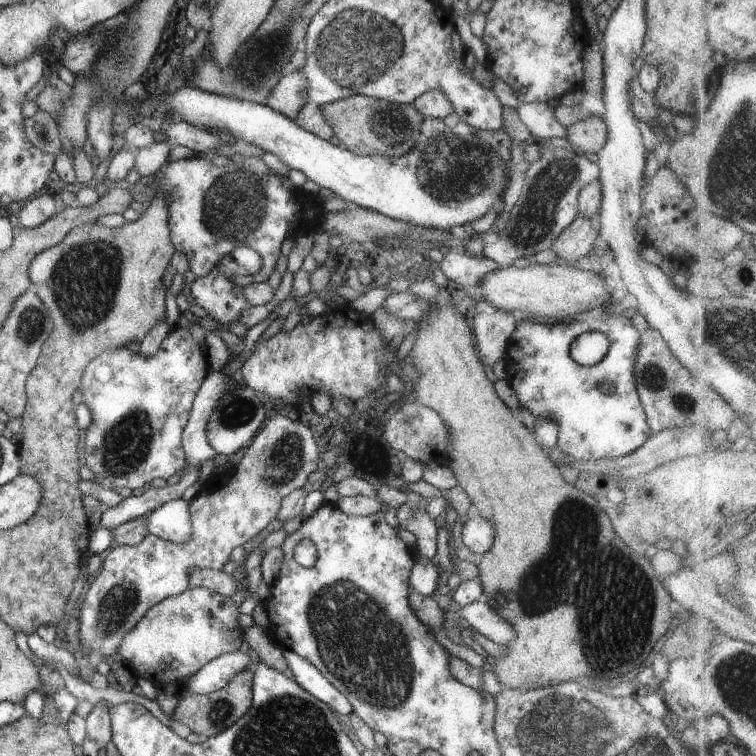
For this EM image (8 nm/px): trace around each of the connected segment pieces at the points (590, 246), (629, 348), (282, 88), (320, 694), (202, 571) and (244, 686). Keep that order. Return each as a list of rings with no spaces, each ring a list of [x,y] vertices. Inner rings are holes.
[[[577,214],[574,222],[562,231],[552,242],[552,252],[560,262],[575,264],[584,255],[593,252],[598,232],[598,216],[582,216]]]
[[[600,307],[588,311],[574,322],[550,321],[531,322],[527,318],[517,323],[505,357],[506,379],[512,386],[518,400],[535,417],[549,414],[558,424],[557,446],[574,463],[581,460],[617,459],[638,450],[652,435],[647,423],[644,405],[640,402],[634,378],[634,364],[640,346],[638,328],[632,326],[632,320],[624,314],[610,314]],[[584,332],[603,332],[608,337],[609,348],[606,356],[596,364],[586,367],[578,364],[570,354],[572,342]],[[606,384],[614,384],[608,393],[603,392]]]
[[[302,68],[283,76],[274,86],[266,103],[272,110],[295,120],[304,103],[309,101],[308,80]]]
[[[285,647],[282,649],[292,669],[292,677],[306,692],[327,704],[337,714],[350,714],[353,711],[348,698],[333,684],[330,684],[313,664],[290,649]]]
[[[200,568],[190,574],[189,588],[206,587],[208,590],[222,596],[232,597],[236,592],[240,574],[226,573],[222,570]]]
[[[254,667],[245,668],[240,674],[234,676],[232,682],[216,692],[181,696],[176,705],[176,710],[174,710],[173,722],[178,721],[186,724],[192,731],[192,737],[195,734],[213,737],[225,728],[232,726],[252,706],[253,680]]]

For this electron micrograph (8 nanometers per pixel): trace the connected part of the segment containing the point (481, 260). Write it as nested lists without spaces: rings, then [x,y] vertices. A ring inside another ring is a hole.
[[[450,250],[438,263],[444,275],[466,288],[479,287],[488,272],[498,269],[498,263],[486,256],[474,256]]]

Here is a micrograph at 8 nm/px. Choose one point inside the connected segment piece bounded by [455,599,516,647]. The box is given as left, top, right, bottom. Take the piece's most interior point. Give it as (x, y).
(480, 616)

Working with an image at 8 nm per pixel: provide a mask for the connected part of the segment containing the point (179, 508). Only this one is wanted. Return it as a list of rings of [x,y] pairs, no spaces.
[[[176,499],[147,514],[148,533],[174,544],[186,544],[192,536],[189,503]]]

